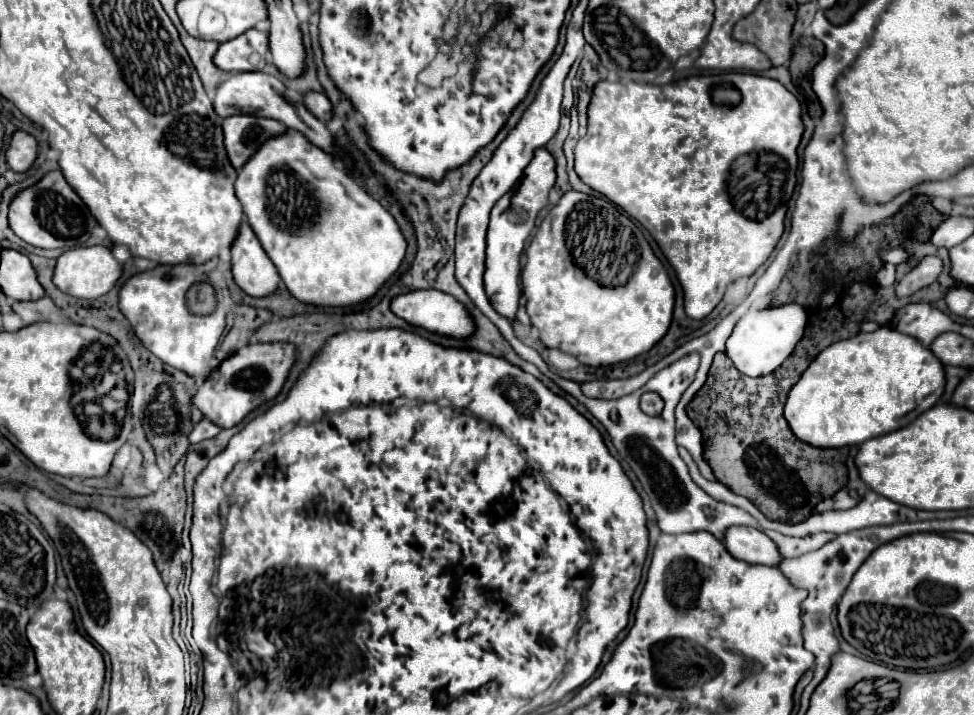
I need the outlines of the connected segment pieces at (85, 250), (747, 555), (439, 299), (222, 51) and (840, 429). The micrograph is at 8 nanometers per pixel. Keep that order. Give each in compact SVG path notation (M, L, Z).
M77 247L77 249L71 249L71 251L65 251L59 259L57 259L57 269L55 269L55 285L73 295L73 297L79 297L79 299L97 299L105 293L109 293L119 277L123 273L123 263L119 263L111 249L107 247Z
M753 527L727 529L723 543L733 557L753 563L753 565L777 567L783 561L783 555L777 543L769 539L763 531L753 529Z
M425 289L425 291L409 291L393 299L391 311L407 321L413 327L421 327L429 333L437 333L443 337L453 337L453 339L467 339L475 331L475 321L471 313L461 305L453 295L441 293L437 289Z
M249 29L245 35L219 45L215 65L227 73L263 71L267 65L269 35L267 31Z
M881 327L873 333L859 333L851 339L843 339L843 341L837 341L833 345L829 345L829 349L823 349L815 361L807 367L807 371L801 375L801 379L793 385L793 389L789 391L789 399L787 399L787 405L785 405L785 419L789 421L793 433L797 435L797 439L805 441L805 443L811 443L813 447L845 447L845 445L861 445L863 441L867 439L873 439L873 437L879 437L879 435L885 435L885 433L891 433L891 431L897 431L905 425L909 425L913 419L917 419L923 411L927 411L929 407L933 407L941 395L945 391L945 367L943 363L935 357L935 353L929 349L929 347L923 347L917 339L905 335L905 333L899 333L891 327Z

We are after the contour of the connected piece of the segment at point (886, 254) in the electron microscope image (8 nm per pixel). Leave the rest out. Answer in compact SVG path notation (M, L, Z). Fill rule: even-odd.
M887 247L887 249L881 251L881 259L887 259L887 261L893 263L893 265L903 263L907 257L909 257L909 255L907 255L905 251L901 251L901 249L891 249L891 247Z

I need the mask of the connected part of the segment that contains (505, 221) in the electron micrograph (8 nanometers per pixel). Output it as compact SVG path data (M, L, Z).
M537 149L531 165L525 169L525 177L521 179L515 195L511 197L511 205L501 205L491 211L491 221L489 221L489 233L487 233L487 267L485 267L485 291L487 297L509 321L515 321L515 313L519 307L519 297L521 297L521 265L519 257L525 247L525 239L531 233L535 225L537 213L547 207L549 203L549 191L555 185L557 173L555 173L555 161L553 155L547 153L547 149Z

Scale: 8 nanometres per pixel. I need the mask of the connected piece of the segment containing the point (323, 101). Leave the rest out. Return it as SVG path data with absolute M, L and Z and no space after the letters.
M309 91L309 93L305 93L303 103L305 103L305 107L307 107L317 119L321 119L321 121L325 121L325 123L329 123L329 121L333 119L333 107L331 107L331 101L329 101L327 95Z

